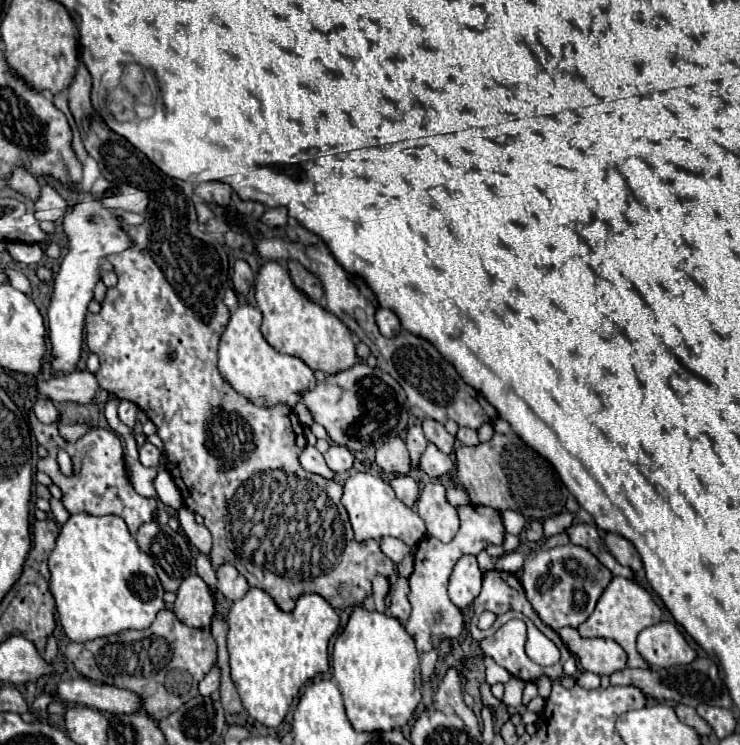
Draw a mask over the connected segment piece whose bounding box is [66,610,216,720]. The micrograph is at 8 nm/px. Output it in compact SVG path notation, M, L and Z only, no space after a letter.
M160 610L154 624L146 630L124 630L84 644L70 642L66 658L82 676L138 694L146 714L162 720L198 694L198 682L216 664L216 642L210 630L188 628L174 612Z

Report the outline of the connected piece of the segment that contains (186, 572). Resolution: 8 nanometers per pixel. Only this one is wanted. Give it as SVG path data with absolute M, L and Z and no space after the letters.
M148 522L148 524L142 524L136 532L136 542L140 544L140 548L150 554L156 562L154 562L154 568L158 572L158 578L164 586L166 592L176 592L178 586L182 584L184 578L188 578L190 574L194 574L194 556L192 556L192 550L190 550L190 544L186 540L186 536L182 532L174 532L170 530L170 526L162 526L158 522Z

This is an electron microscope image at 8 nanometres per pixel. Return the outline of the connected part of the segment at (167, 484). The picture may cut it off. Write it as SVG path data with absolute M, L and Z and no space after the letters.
M165 469L159 471L156 480L154 480L154 486L156 486L158 498L160 498L166 506L170 506L170 508L174 508L174 510L180 508L182 496L180 496L180 490L176 488L176 484L174 484L172 475L168 470Z

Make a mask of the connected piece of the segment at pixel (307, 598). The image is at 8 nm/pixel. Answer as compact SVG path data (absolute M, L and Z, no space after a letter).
M250 588L248 594L236 600L228 614L228 652L230 652L230 674L240 694L240 700L248 714L264 726L276 728L286 718L292 700L298 696L304 682L314 678L318 672L328 670L328 642L340 626L336 610L318 594L304 594L298 598L292 612L282 612L274 600L260 588Z

